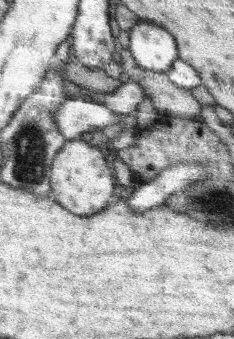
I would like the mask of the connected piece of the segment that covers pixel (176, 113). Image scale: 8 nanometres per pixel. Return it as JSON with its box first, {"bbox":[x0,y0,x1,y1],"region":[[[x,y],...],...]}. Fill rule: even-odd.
{"bbox":[120,48,204,121],"region":[[[122,48],[120,57],[122,71],[130,80],[141,85],[161,117],[184,117],[186,121],[200,119],[204,105],[196,100],[191,90],[174,85],[165,72],[142,69],[129,49]]]}

